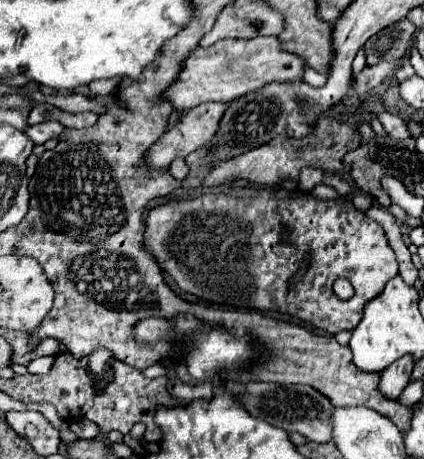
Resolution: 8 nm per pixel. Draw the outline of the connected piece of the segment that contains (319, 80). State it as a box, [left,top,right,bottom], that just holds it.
[303,67,326,88]

